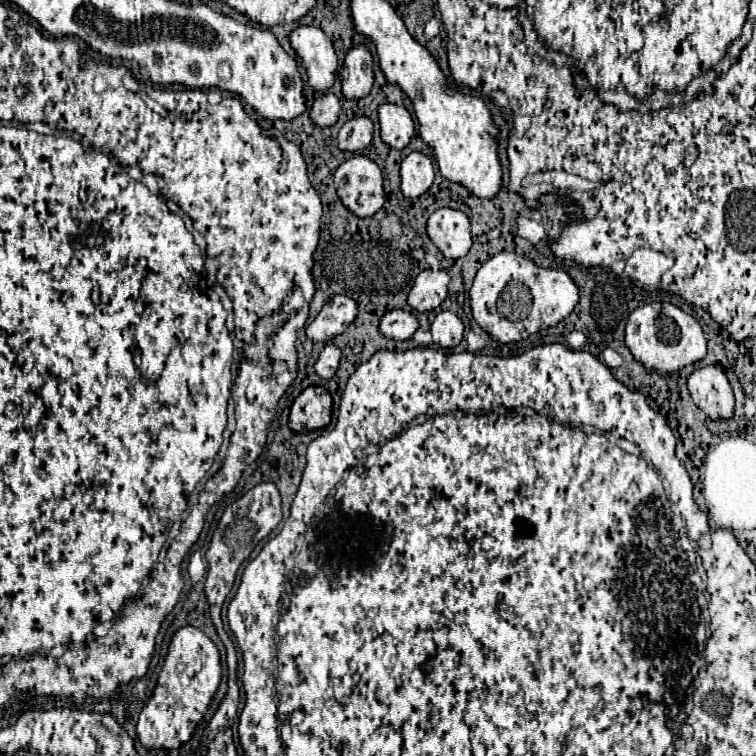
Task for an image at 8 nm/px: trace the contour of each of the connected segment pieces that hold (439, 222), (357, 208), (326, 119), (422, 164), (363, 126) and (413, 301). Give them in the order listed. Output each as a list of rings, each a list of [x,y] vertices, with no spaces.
[[[437,209],[427,221],[427,233],[447,259],[465,257],[473,245],[469,217],[457,209]]]
[[[355,155],[339,165],[335,189],[343,205],[357,217],[373,217],[385,203],[383,171],[365,155]]]
[[[325,93],[323,97],[315,99],[309,115],[319,127],[331,127],[341,115],[341,99],[333,93]]]
[[[413,151],[401,163],[401,191],[405,197],[415,199],[429,191],[435,179],[435,169],[425,153]]]
[[[355,117],[339,129],[339,149],[359,151],[365,149],[373,139],[373,121],[369,117]]]
[[[425,269],[417,275],[415,285],[409,293],[409,305],[417,311],[433,311],[437,309],[447,297],[447,285],[451,277],[445,269],[433,271]]]

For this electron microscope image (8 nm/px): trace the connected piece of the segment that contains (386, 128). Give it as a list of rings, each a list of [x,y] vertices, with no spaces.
[[[385,103],[379,107],[381,139],[393,149],[405,149],[415,135],[415,125],[411,113],[405,107]]]

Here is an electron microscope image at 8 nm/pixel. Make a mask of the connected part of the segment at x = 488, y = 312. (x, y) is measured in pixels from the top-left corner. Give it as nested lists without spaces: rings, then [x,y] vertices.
[[[499,253],[485,261],[475,275],[471,295],[473,319],[503,343],[521,341],[539,329],[563,321],[579,303],[579,287],[563,269],[543,269],[517,253]]]

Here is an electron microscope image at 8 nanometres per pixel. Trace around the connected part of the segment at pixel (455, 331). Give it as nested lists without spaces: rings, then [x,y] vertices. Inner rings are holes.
[[[441,311],[431,323],[433,341],[443,349],[457,347],[463,339],[463,329],[465,329],[463,321],[451,311]]]

